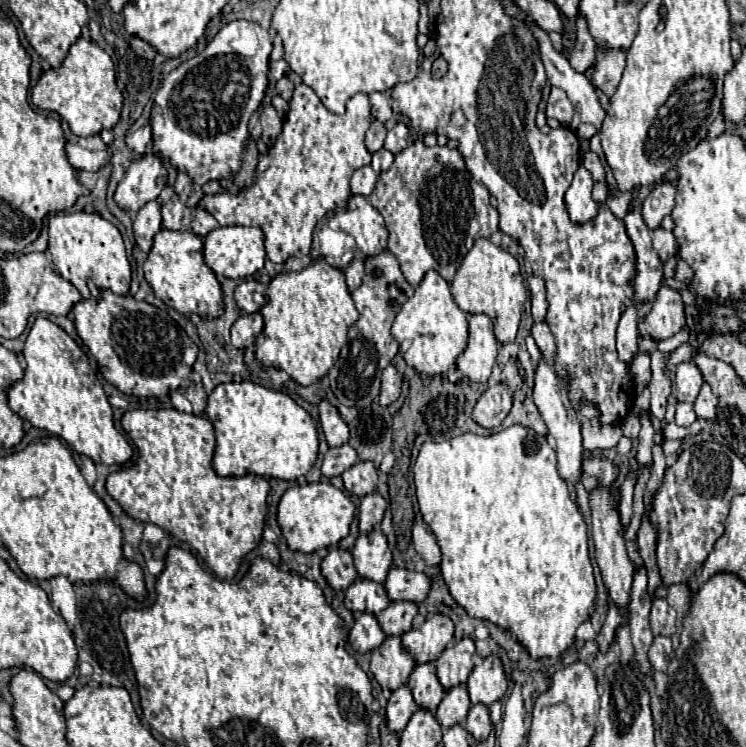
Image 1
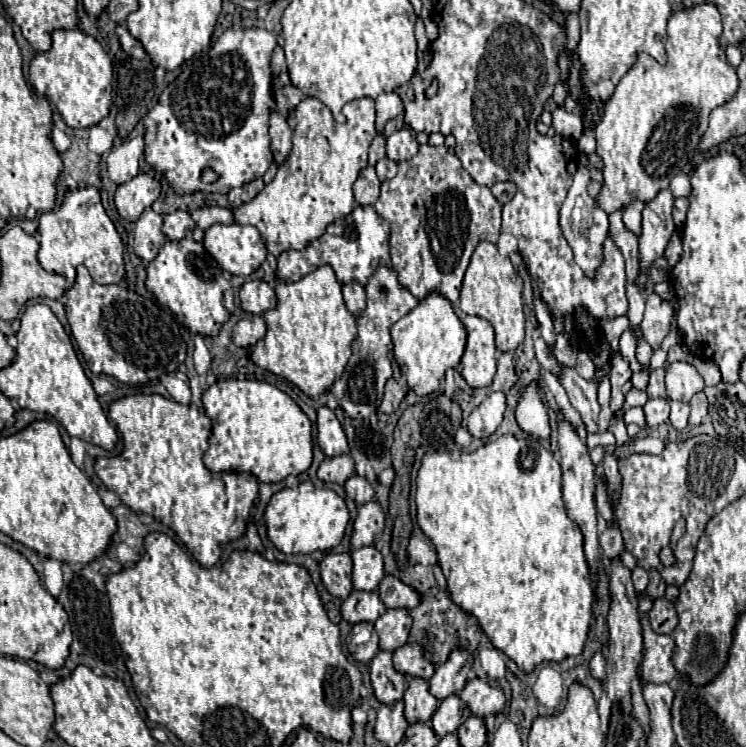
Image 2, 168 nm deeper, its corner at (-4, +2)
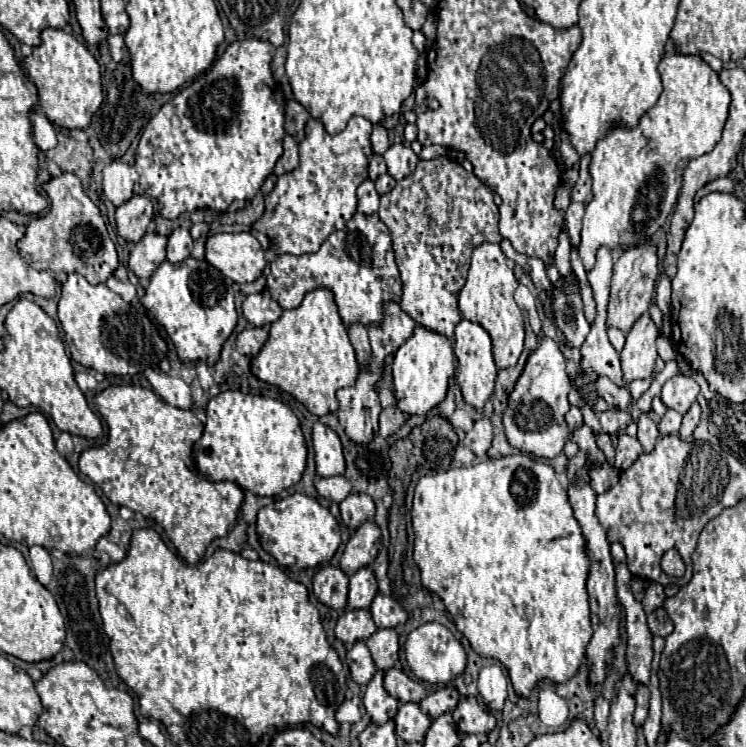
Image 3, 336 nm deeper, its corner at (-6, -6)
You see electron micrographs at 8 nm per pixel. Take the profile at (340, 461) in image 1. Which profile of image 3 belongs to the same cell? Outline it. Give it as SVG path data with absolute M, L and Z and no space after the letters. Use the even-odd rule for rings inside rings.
M343 475L317 477L315 479L315 489L321 497L339 503L351 493L351 481L347 481L347 477L343 477Z

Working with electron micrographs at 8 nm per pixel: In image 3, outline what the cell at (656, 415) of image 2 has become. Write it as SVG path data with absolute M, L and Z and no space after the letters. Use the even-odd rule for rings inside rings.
M641 413L639 419L637 419L637 425L639 425L639 435L637 435L637 439L641 441L645 453L649 453L649 451L655 447L657 437L659 437L657 423L655 423L647 413Z

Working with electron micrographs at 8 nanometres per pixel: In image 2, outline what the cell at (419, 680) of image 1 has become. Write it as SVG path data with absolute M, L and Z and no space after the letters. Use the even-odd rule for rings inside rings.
M409 681L403 695L403 703L405 703L405 719L409 723L419 721L425 723L435 713L439 701L429 693L427 681Z

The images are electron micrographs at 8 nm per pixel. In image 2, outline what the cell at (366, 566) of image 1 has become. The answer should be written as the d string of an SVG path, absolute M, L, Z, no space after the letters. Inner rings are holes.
M361 547L351 553L353 559L353 589L355 591L375 591L383 573L383 557L375 547Z

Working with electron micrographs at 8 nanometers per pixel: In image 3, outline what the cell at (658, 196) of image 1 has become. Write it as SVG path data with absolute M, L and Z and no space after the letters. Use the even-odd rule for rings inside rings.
M647 237L639 249L627 249L617 261L613 271L613 283L611 283L611 299L607 307L607 325L617 327L623 333L627 333L633 323L649 309L651 299L655 295L655 279L659 275L659 257L657 257L657 243Z

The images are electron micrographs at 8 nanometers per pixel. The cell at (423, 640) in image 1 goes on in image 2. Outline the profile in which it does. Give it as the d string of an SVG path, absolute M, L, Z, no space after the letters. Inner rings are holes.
M413 643L403 645L401 649L397 649L393 653L393 667L403 675L419 677L425 681L429 681L435 673L433 663L423 657L423 649L419 645L413 645Z

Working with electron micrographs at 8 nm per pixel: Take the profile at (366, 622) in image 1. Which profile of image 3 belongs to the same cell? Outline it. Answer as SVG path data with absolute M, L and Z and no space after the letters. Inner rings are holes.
M357 641L349 653L347 653L347 663L349 663L349 671L351 677L359 683L359 685L367 685L371 681L371 677L375 675L375 663L373 657L367 649L367 645L363 641Z

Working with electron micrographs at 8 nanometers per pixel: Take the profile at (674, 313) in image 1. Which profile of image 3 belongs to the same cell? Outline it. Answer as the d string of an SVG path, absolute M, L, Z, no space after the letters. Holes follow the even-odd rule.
M649 313L641 315L627 333L627 343L621 351L623 379L627 383L633 379L647 379L651 375L659 357L655 347L657 337L661 337L661 329L653 323Z

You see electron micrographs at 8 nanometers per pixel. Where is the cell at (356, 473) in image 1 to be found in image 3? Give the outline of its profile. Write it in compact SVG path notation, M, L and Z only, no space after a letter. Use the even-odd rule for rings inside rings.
M351 493L351 495L347 495L339 503L339 509L341 509L341 519L351 529L357 529L363 521L373 519L373 515L375 515L375 503L365 493Z

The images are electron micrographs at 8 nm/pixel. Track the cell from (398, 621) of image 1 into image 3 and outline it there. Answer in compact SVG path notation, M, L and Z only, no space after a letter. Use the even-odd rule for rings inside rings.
M377 629L367 641L373 661L379 669L391 669L399 655L399 633L395 629Z

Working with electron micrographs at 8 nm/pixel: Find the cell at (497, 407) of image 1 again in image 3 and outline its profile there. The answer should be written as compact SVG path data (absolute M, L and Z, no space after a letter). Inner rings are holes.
M481 417L479 421L475 421L473 429L465 435L465 445L477 455L483 457L487 453L487 449L491 447L493 441L493 423L489 417Z

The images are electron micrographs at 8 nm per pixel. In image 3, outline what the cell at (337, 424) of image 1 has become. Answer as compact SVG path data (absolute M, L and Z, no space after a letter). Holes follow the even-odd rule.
M317 421L313 425L313 449L315 449L315 463L317 473L321 477L333 477L345 473L345 457L343 447L337 433Z

